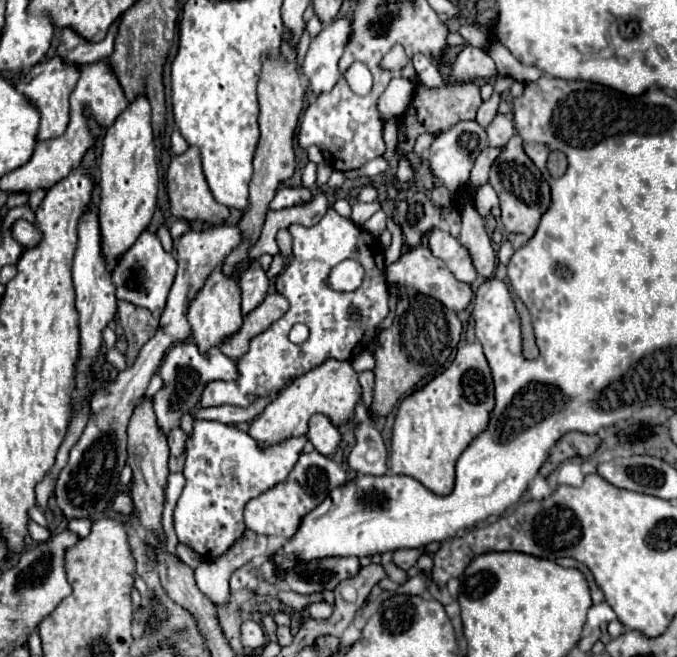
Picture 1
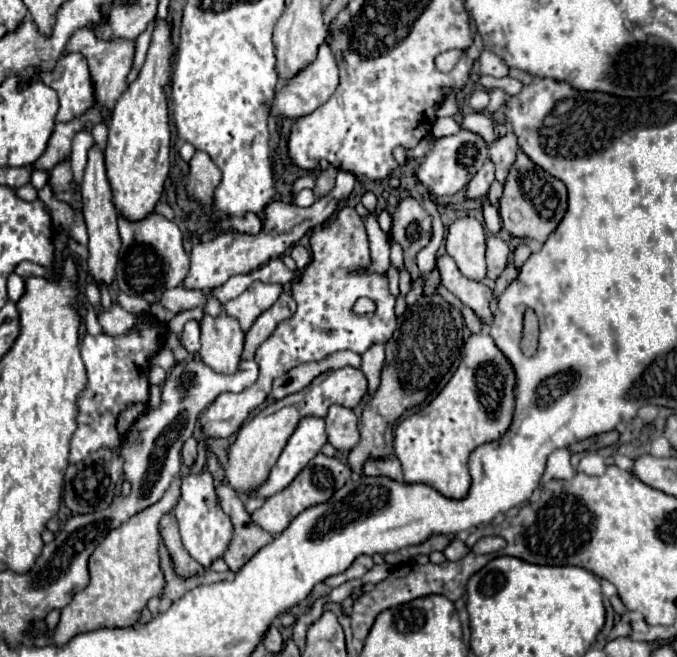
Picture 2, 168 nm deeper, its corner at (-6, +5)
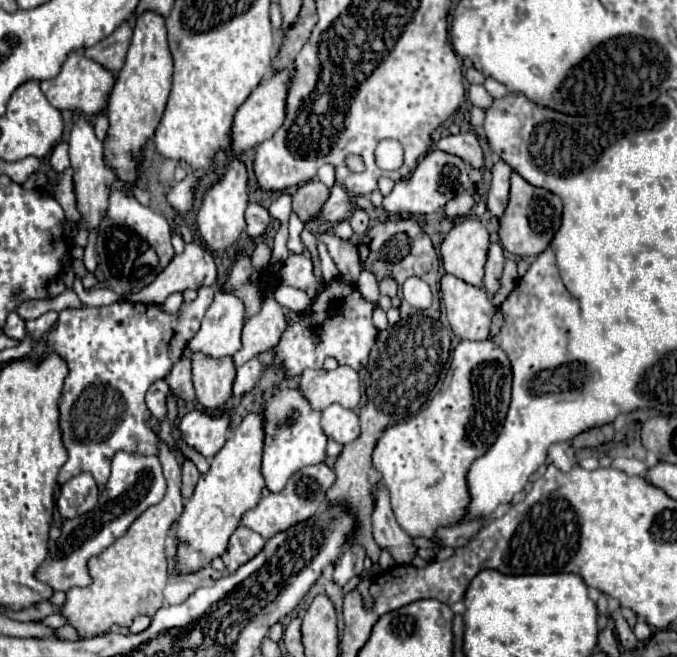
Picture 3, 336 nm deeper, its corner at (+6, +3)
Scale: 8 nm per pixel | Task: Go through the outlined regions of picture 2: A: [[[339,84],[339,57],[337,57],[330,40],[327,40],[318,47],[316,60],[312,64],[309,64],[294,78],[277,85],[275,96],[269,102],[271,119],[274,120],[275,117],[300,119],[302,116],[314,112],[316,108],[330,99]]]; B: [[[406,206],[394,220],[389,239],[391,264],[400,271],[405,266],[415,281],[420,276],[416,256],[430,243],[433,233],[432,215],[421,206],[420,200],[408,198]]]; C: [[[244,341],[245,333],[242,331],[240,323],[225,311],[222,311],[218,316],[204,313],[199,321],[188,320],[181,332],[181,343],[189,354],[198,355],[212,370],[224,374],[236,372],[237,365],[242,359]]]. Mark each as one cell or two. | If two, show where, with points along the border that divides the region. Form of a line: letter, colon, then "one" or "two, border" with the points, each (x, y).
A: one
B: two, border (391, 243), (397, 243), (401, 247), (404, 265)
C: two, border (199, 321), (200, 346), (196, 352), (197, 354)

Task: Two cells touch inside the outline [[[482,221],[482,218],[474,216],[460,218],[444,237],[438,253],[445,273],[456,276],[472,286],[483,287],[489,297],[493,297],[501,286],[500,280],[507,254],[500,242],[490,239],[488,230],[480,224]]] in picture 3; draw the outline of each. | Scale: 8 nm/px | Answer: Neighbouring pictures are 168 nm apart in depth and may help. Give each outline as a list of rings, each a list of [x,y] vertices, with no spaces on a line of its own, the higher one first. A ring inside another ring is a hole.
[[[474,216],[460,218],[453,228],[448,231],[441,247],[438,248],[445,273],[456,276],[456,278],[460,278],[460,280],[477,287],[483,287],[485,264],[490,245],[493,242],[493,238],[490,239],[488,230],[480,224],[482,221],[482,218]]]
[[[493,241],[490,245],[488,258],[485,264],[485,275],[483,288],[489,297],[493,297],[500,289],[502,274],[505,268],[506,252],[498,241]]]

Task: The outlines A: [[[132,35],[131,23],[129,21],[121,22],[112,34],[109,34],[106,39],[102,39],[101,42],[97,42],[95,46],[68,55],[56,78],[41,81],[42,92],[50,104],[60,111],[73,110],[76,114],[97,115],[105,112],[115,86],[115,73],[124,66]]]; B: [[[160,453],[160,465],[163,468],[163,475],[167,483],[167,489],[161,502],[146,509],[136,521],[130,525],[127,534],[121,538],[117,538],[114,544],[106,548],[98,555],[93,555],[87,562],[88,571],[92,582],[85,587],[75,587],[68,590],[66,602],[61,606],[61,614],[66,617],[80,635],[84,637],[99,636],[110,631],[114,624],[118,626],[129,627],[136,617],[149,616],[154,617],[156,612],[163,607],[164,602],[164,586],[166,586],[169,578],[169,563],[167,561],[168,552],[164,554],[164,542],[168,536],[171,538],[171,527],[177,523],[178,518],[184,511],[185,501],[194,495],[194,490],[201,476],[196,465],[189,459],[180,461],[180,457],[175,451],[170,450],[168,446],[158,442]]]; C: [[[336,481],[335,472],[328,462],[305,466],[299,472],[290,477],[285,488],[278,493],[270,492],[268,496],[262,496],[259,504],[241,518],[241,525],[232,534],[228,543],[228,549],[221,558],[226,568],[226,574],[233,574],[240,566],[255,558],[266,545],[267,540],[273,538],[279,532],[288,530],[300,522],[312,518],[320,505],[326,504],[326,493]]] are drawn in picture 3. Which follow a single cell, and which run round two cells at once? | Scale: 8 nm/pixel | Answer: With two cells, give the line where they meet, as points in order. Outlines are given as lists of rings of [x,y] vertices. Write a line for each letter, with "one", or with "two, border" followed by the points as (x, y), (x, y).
A: two, border (83, 51), (87, 57), (115, 72)
B: two, border (182, 462), (180, 464), (180, 495), (184, 501)
C: two, border (241, 525), (256, 531), (266, 540)

